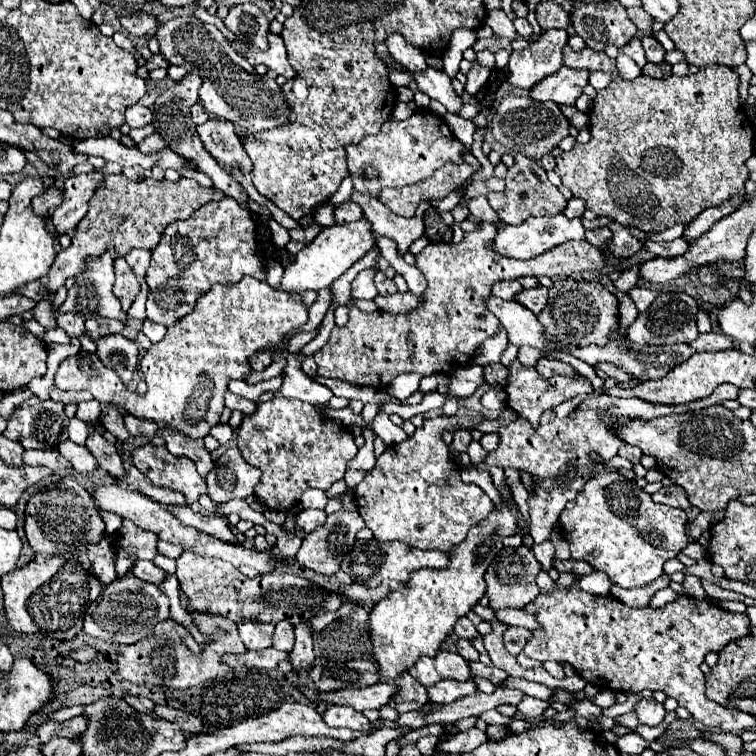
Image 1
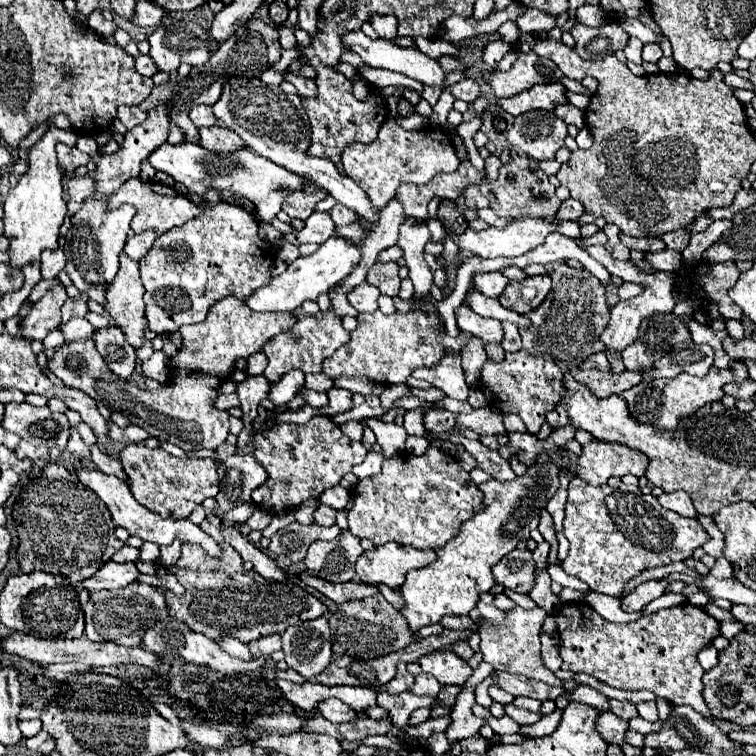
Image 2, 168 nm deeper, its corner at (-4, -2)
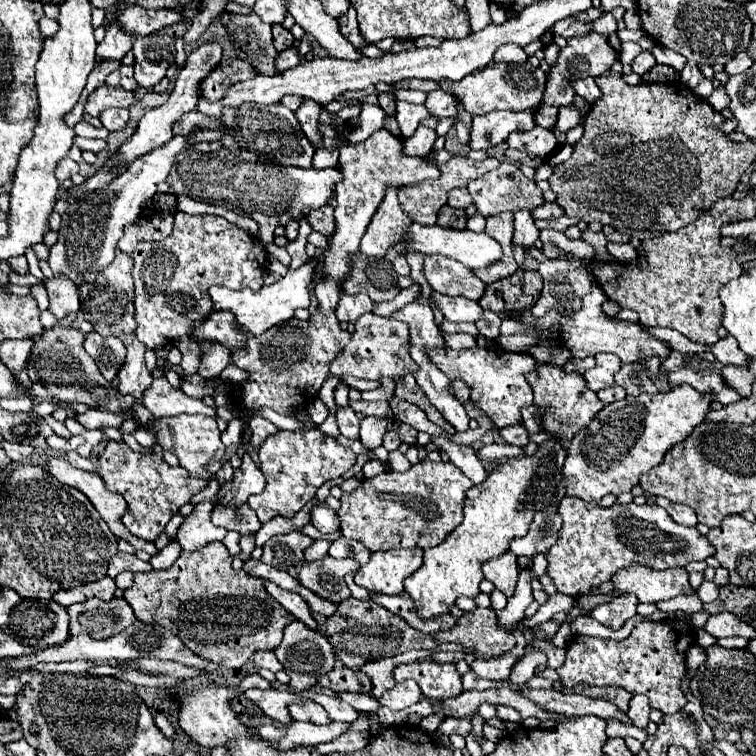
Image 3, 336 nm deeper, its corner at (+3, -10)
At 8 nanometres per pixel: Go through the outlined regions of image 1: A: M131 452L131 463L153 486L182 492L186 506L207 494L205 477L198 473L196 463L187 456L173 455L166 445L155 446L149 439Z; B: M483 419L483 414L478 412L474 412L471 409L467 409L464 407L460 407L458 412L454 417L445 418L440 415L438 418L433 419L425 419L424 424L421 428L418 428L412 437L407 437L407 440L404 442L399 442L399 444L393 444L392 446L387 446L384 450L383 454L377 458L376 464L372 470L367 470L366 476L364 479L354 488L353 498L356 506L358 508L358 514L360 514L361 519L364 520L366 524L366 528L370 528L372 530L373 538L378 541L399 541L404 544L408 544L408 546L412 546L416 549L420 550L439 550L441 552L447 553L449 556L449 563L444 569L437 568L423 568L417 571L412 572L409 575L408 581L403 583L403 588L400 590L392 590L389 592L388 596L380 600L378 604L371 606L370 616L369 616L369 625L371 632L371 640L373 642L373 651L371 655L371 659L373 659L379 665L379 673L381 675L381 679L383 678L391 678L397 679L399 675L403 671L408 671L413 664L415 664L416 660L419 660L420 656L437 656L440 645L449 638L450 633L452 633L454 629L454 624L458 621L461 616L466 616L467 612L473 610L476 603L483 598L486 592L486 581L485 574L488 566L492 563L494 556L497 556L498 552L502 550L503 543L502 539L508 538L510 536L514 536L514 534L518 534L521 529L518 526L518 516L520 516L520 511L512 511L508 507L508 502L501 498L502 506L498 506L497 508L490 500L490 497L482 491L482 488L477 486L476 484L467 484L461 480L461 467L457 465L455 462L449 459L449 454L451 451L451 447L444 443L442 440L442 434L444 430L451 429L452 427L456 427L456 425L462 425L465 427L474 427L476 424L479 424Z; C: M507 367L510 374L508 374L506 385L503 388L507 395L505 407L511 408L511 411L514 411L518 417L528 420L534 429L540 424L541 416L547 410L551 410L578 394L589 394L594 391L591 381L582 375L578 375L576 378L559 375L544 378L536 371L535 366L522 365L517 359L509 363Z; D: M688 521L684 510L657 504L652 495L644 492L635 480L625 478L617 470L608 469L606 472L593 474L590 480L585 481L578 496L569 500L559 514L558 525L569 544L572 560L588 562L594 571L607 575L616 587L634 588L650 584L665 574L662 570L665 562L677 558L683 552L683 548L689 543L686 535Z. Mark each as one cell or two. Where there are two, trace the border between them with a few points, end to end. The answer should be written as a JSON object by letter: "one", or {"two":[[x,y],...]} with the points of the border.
{"A":"one","B":{"two":[[495,507],[467,532],[464,539],[446,552]]},"C":"one","D":"one"}

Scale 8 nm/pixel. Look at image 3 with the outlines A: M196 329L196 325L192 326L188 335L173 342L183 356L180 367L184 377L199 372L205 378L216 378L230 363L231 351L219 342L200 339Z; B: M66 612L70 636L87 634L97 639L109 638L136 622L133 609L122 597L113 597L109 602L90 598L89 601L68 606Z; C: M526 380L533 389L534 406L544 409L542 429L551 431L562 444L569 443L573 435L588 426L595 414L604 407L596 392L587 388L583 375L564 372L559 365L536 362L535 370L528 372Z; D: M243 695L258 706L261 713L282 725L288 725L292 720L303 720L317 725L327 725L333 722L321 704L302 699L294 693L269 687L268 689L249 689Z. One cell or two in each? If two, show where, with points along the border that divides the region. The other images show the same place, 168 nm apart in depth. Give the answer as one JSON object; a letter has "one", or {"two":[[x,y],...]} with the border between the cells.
{"A":{"two":[[188,335],[200,352],[199,371]]},"B":"one","C":"one","D":{"two":[[302,699],[293,701],[288,706],[288,713],[292,719]]}}

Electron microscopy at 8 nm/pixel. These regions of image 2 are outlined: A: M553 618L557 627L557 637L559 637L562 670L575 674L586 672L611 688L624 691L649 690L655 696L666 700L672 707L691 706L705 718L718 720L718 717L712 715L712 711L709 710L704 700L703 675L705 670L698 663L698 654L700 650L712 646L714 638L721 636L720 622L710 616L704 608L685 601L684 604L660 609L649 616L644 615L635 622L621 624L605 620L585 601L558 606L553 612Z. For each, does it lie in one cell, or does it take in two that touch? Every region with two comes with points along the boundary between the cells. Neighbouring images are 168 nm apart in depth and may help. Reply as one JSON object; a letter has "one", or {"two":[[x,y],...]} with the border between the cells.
{"A":"one"}

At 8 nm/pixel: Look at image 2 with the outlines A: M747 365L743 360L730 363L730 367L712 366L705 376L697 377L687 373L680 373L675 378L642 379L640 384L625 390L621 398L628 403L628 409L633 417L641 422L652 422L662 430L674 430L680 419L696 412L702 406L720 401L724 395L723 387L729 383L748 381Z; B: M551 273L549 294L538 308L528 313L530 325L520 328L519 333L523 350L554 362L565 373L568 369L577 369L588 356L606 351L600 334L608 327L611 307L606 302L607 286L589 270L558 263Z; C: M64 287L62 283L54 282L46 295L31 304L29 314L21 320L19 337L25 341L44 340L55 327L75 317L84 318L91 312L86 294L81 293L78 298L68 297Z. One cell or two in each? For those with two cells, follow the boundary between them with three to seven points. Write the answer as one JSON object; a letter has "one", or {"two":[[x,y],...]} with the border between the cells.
{"A":"one","B":"one","C":{"two":[[69,297],[60,308],[61,324]]}}

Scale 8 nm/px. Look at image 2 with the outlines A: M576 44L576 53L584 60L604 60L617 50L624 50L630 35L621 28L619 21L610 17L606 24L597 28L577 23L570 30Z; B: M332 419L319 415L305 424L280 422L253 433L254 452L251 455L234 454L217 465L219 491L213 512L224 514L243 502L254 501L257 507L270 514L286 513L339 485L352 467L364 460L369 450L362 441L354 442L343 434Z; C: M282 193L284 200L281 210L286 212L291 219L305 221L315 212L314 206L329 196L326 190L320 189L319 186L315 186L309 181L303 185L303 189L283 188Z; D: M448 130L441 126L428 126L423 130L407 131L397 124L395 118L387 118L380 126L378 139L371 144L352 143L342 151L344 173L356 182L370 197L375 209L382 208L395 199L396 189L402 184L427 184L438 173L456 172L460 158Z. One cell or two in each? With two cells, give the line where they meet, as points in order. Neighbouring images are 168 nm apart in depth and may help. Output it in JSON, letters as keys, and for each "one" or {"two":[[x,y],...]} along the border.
{"A":"one","B":{"two":[[250,455],[265,469],[267,474],[266,479],[251,493],[250,498],[252,500]]},"C":"one","D":"one"}

